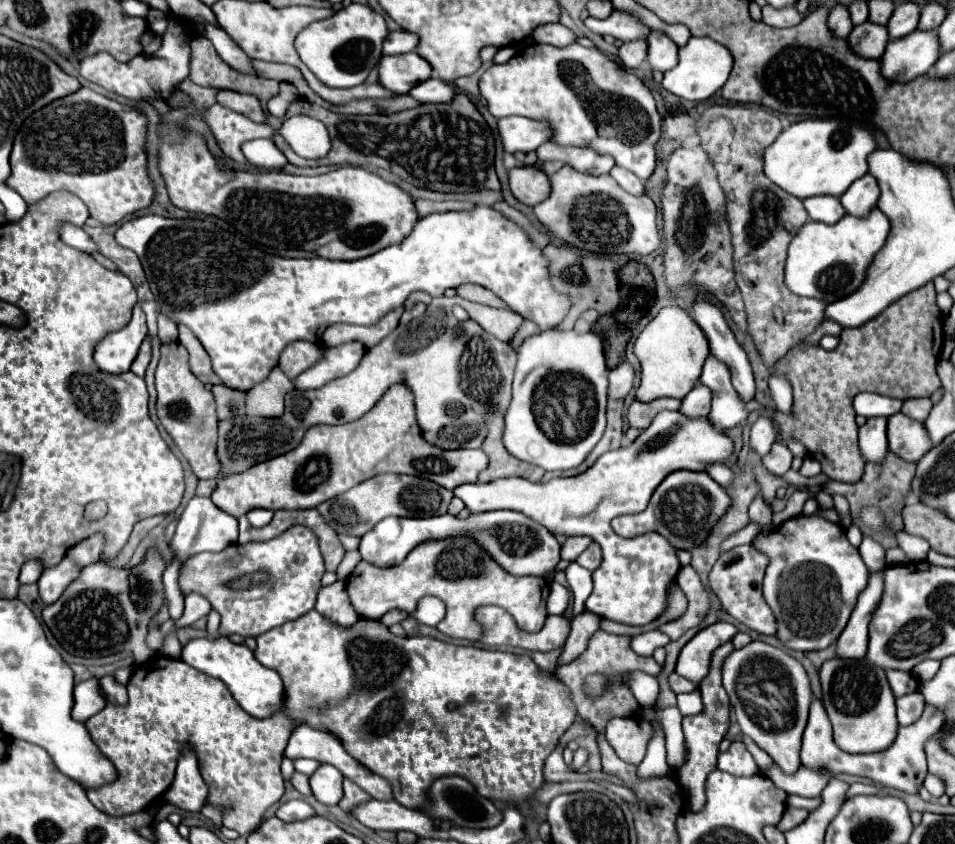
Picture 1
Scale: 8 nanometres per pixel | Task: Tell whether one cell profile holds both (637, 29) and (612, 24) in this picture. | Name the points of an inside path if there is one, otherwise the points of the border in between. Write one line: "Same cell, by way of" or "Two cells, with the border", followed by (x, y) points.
Same cell, by way of (619, 31)

